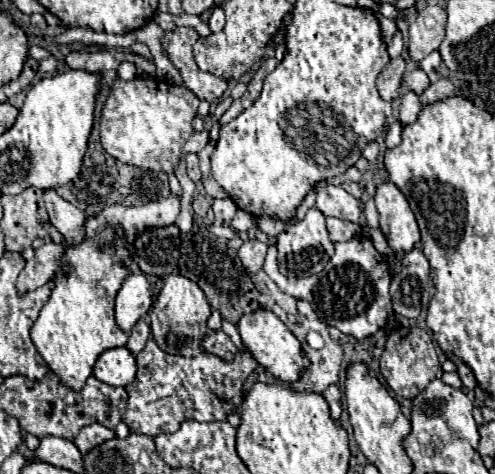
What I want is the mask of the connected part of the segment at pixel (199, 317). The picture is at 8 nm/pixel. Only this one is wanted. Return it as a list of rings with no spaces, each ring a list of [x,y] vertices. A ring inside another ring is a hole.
[[[168,276],[150,310],[152,338],[168,354],[180,354],[186,358],[198,356],[200,352],[204,352],[202,340],[214,332],[206,324],[208,318],[210,318],[210,304],[208,304],[204,292],[198,288],[198,284],[184,276]],[[194,320],[196,320],[196,324],[194,324],[196,328],[192,328]],[[194,330],[198,330],[198,332],[194,332]]]

